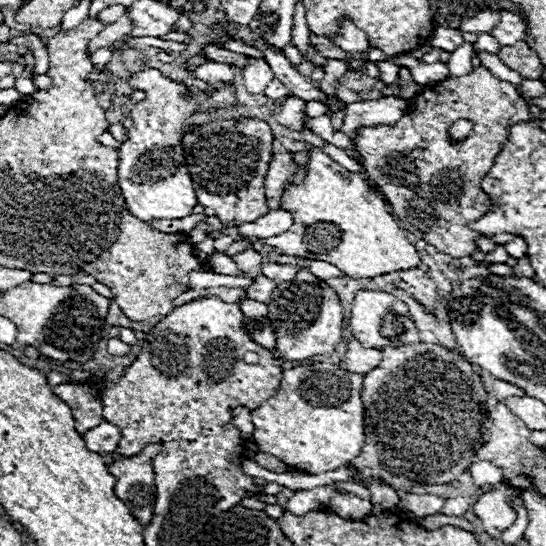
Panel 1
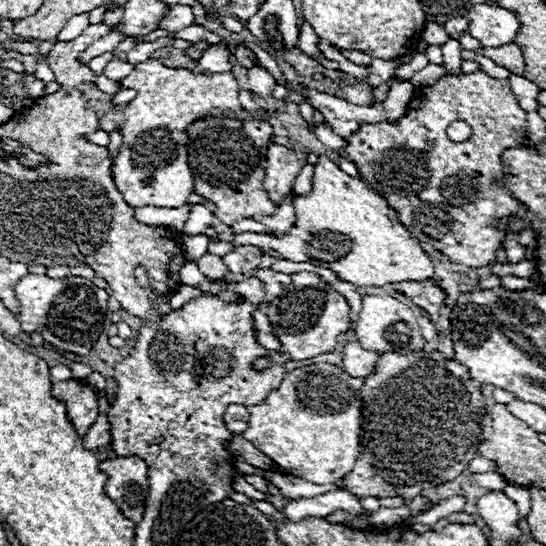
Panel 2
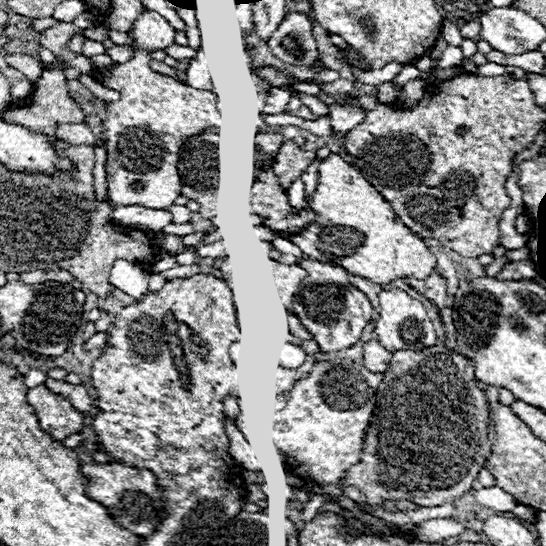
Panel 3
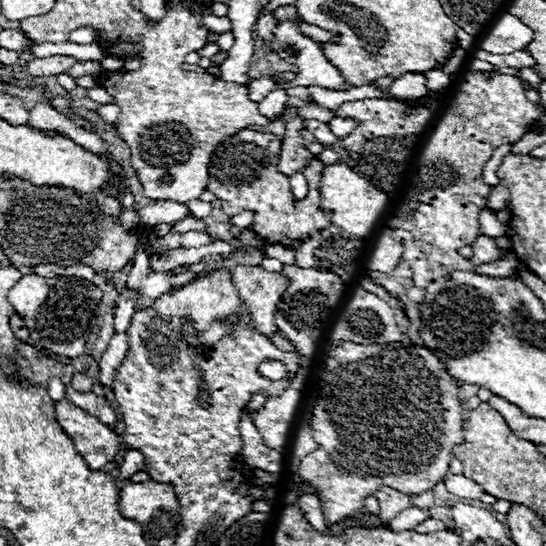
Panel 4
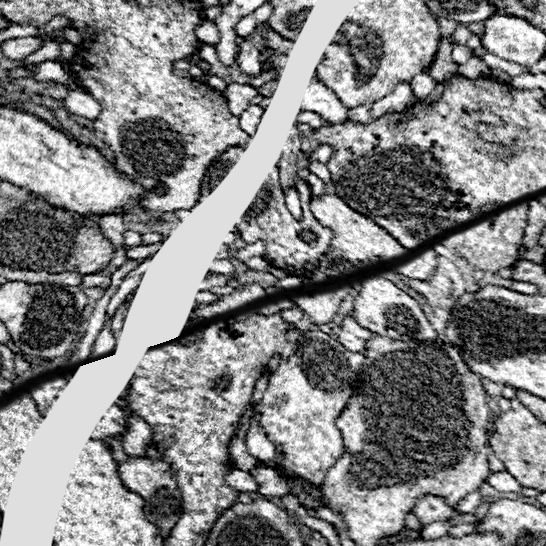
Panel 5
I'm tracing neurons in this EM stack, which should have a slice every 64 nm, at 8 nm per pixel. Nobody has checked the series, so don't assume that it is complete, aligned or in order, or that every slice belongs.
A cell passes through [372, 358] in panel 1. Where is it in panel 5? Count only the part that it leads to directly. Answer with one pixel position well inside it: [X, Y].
[353, 338]

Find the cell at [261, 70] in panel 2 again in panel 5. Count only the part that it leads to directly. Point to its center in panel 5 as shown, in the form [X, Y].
[249, 122]

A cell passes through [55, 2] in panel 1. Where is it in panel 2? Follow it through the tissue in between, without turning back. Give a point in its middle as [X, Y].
[51, 18]

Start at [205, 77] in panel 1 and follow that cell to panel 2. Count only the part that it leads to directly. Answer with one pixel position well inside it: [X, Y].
[217, 60]

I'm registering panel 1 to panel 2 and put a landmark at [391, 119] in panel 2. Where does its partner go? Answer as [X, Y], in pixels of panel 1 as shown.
[389, 114]

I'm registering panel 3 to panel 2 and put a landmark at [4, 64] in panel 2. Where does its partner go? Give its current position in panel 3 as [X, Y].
[0, 41]

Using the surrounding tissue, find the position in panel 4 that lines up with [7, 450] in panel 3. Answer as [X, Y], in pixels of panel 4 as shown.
[46, 483]

